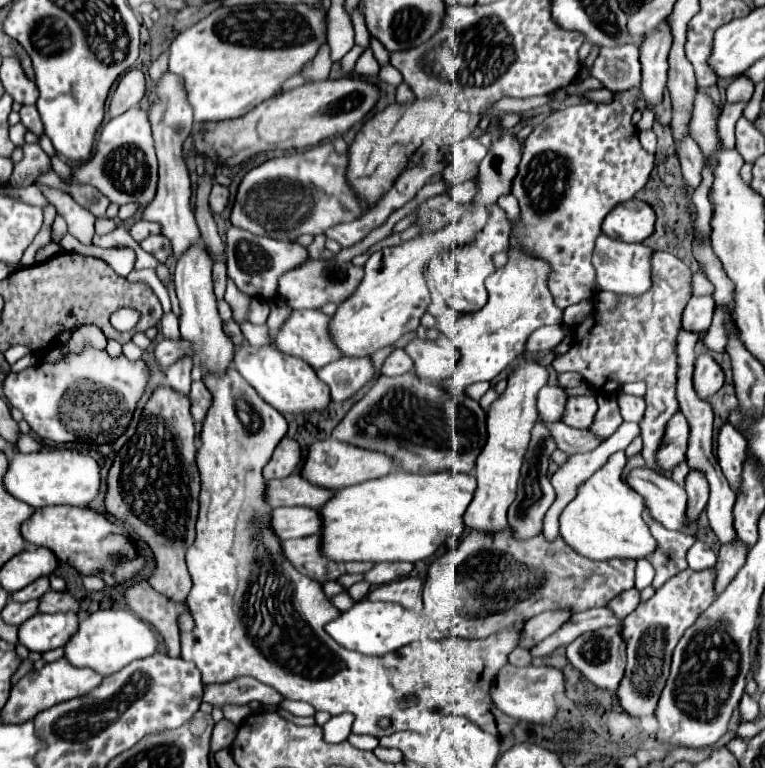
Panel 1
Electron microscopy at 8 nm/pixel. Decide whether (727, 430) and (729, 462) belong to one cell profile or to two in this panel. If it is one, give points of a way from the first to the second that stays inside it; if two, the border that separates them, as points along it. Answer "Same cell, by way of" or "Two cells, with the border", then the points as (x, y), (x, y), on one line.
Same cell, by way of (725, 442)

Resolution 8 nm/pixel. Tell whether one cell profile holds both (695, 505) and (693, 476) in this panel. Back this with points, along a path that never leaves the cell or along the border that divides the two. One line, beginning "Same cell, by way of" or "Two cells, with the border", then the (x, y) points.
Same cell, by way of (692, 497)

